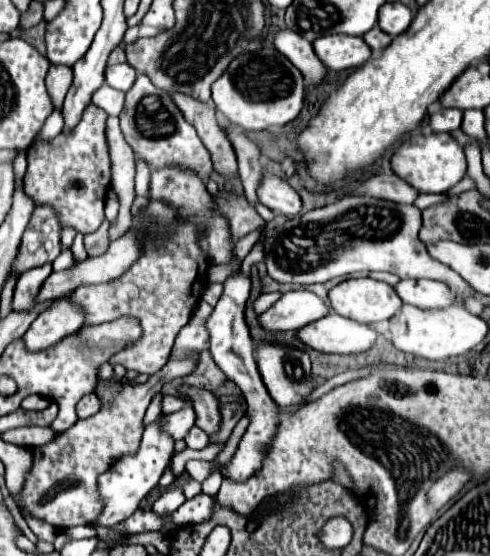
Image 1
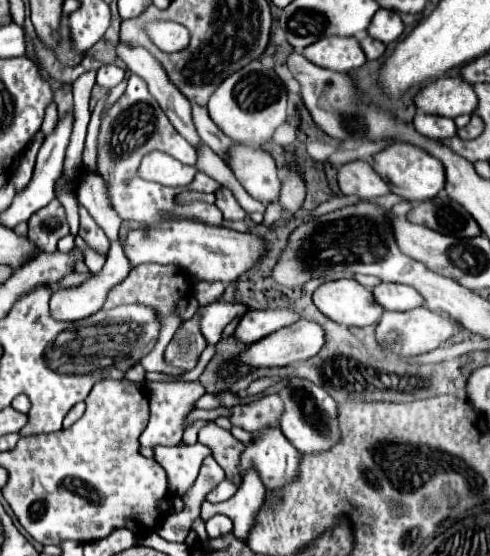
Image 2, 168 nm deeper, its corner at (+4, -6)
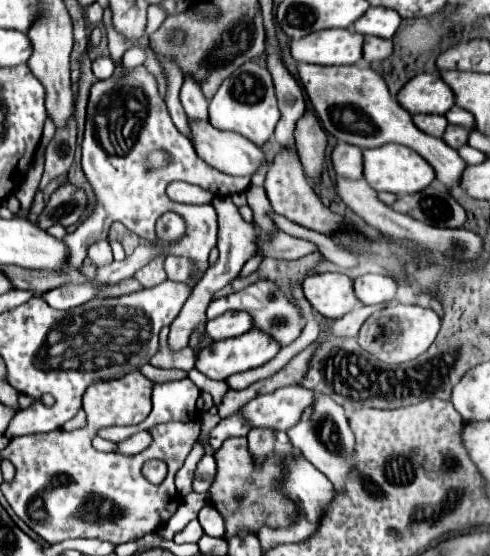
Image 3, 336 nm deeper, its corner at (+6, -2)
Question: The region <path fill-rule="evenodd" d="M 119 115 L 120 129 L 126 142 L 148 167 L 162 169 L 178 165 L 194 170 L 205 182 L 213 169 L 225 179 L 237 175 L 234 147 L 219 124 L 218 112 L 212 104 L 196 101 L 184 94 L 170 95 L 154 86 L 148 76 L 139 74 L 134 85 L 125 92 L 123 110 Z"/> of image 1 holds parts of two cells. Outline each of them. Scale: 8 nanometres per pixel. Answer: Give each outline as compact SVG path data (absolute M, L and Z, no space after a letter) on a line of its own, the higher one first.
M139 74L135 78L134 85L125 92L123 110L119 115L120 129L126 142L148 167L162 169L164 166L178 165L194 170L205 182L209 180L213 170L210 152L203 145L194 126L183 117L172 95L154 86L148 76Z
M184 94L172 95L175 105L187 122L194 126L200 140L206 146L215 169L225 179L237 175L237 157L225 130L219 124L218 112L210 103L196 101Z

